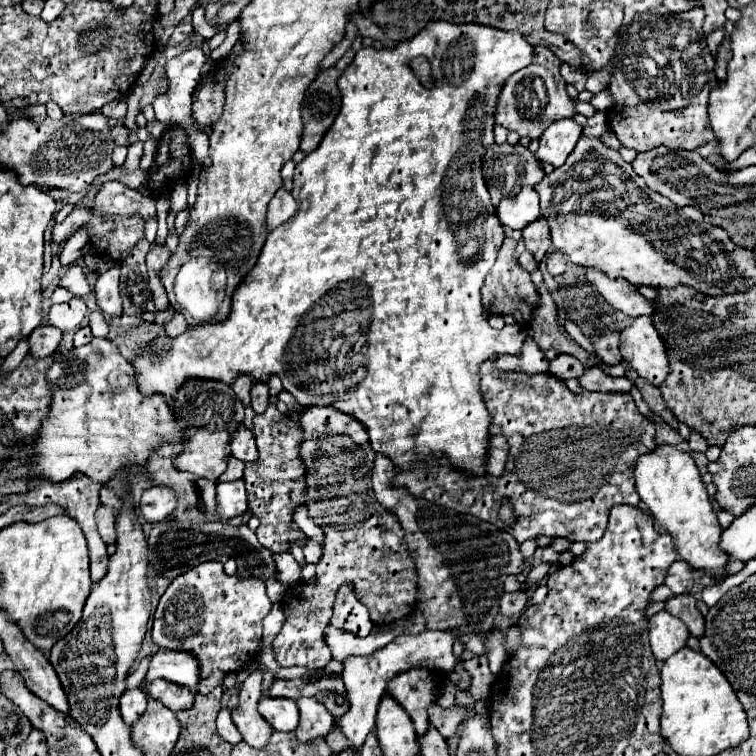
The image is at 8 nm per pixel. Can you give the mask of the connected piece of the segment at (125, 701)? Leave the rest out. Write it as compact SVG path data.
M131 689L125 691L123 697L119 699L119 713L123 721L131 725L139 717L139 713L145 711L145 705L147 705L147 695L141 689Z

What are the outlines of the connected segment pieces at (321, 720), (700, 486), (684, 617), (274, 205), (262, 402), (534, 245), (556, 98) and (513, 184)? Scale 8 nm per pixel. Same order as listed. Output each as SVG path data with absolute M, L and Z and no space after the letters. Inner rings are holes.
M297 699L301 721L295 729L299 741L313 741L315 737L325 737L333 729L333 715L317 699Z
M663 443L655 445L651 453L639 455L635 463L635 489L643 505L655 517L657 527L667 529L673 537L677 553L683 561L687 561L693 569L707 569L713 575L719 575L725 569L729 557L717 547L721 527L709 503L701 473L689 453Z
M685 593L685 595L673 595L671 599L665 601L665 609L679 617L687 629L691 631L691 635L695 637L701 637L703 635L703 615L697 611L695 607L695 597L691 593Z
M279 189L275 193L275 197L271 199L269 203L269 211L267 211L267 229L273 231L277 229L279 225L283 225L285 221L289 221L297 211L297 203L295 199L291 197L289 191L285 189Z
M253 383L251 387L251 407L255 413L263 413L269 403L269 389L265 383Z
M539 217L539 221L533 221L523 229L523 243L537 261L541 261L547 255L551 247L551 237L549 237L549 225L543 217Z
M539 45L535 47L531 65L511 75L505 83L499 95L495 121L503 125L507 131L517 131L521 137L527 135L531 139L539 139L553 121L577 115L575 99L567 95L565 87L567 83L560 74L560 61L555 57L555 53L551 53L551 49ZM541 79L545 81L545 99L541 99Z
M491 145L483 157L483 175L497 207L503 197L515 195L525 185L535 185L543 179L543 163L523 145Z

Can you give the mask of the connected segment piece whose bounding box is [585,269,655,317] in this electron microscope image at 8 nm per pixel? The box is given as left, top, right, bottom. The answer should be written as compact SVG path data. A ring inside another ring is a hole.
M587 269L585 279L619 311L629 317L637 315L651 315L655 307L629 283L629 281L615 281L607 277L607 273L599 273L597 269Z

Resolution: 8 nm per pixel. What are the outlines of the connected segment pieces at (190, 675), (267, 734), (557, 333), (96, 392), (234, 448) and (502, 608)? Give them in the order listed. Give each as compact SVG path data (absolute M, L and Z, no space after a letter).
M157 649L151 657L151 665L147 671L147 681L153 679L167 679L175 681L187 689L199 687L199 659L185 651L171 651L171 649Z
M259 667L249 671L249 677L243 683L243 689L239 693L239 707L231 713L235 727L243 735L243 741L255 749L263 749L267 741L271 739L271 725L259 715L257 703L263 695L263 671Z
M545 285L539 287L539 295L541 295L541 305L539 305L539 309L535 313L535 321L531 321L529 327L527 327L529 337L539 347L543 347L543 351L555 349L555 351L561 351L561 353L569 353L575 359L579 359L585 367L601 367L601 369L605 369L605 365L599 363L595 359L595 355L587 353L581 345L577 345L569 337L569 333L561 327L561 323L557 321L557 305L553 303L553 299L551 299L551 295L549 295Z
M93 337L91 343L75 349L75 357L61 357L49 367L47 377L55 381L53 403L51 415L47 421L43 421L39 439L35 441L37 455L33 457L33 477L47 477L49 481L57 483L69 479L75 473L85 473L93 481L105 483L121 467L143 467L149 459L149 451L163 441L183 441L183 429L175 423L171 407L163 401L159 393L151 397L143 397L143 393L139 393L133 365L117 351L113 343L107 343L107 339Z
M239 425L239 429L235 429L235 437L231 437L231 453L233 453L233 457L237 457L241 461L257 459L255 437L253 437L251 429L247 429L245 425Z
M515 591L515 593L503 593L499 601L499 613L505 617L519 615L527 605L527 595L525 591Z

